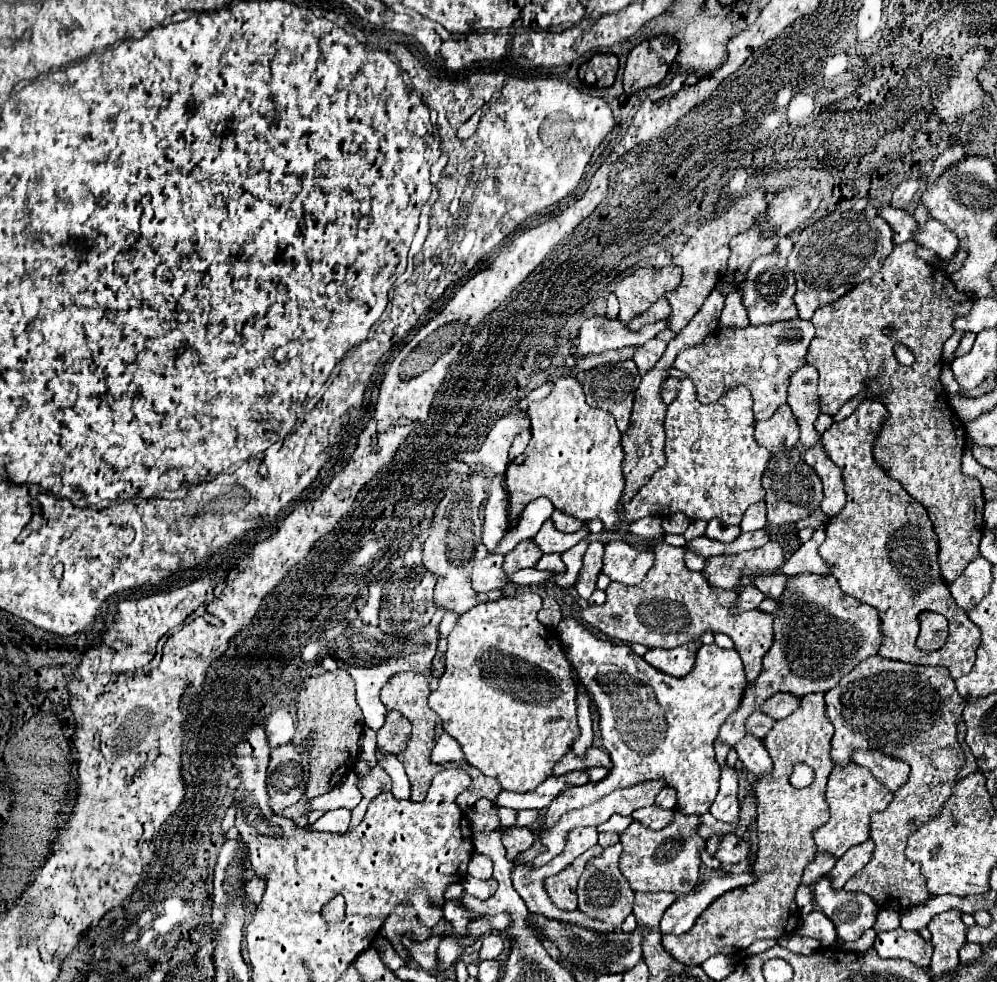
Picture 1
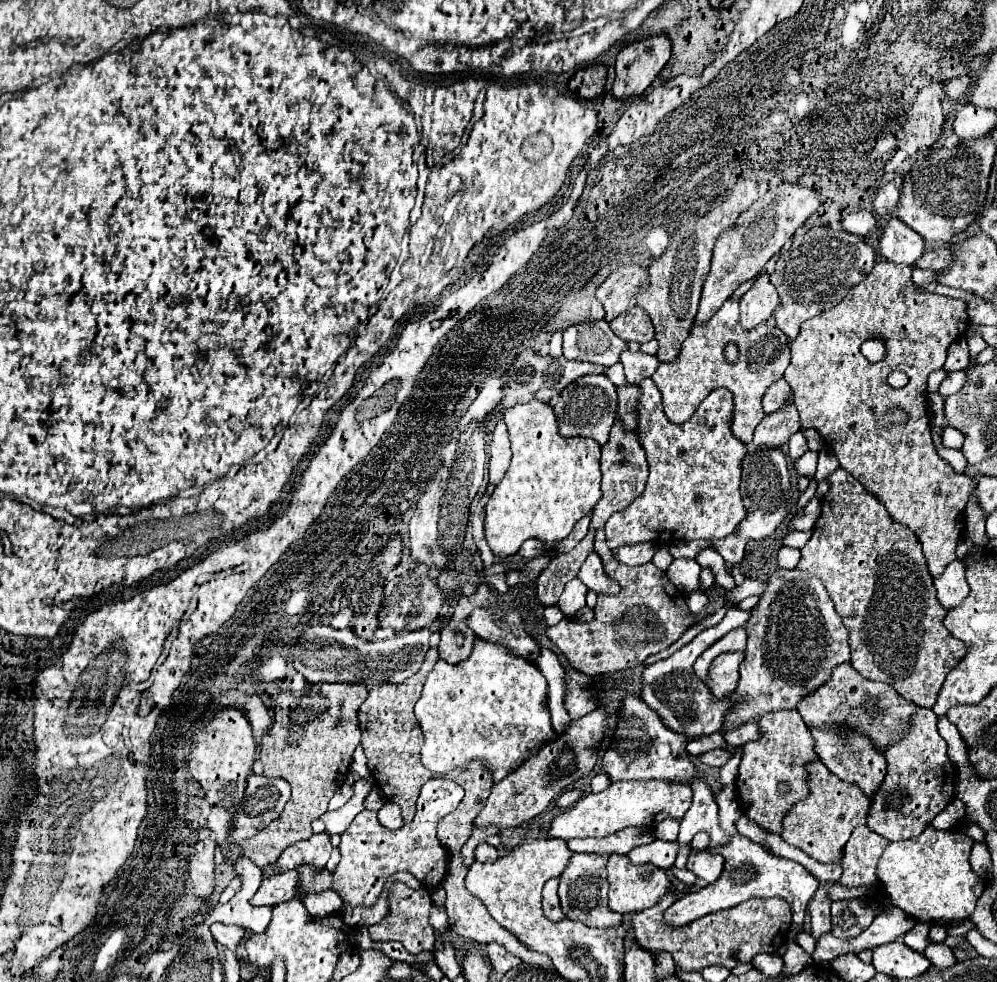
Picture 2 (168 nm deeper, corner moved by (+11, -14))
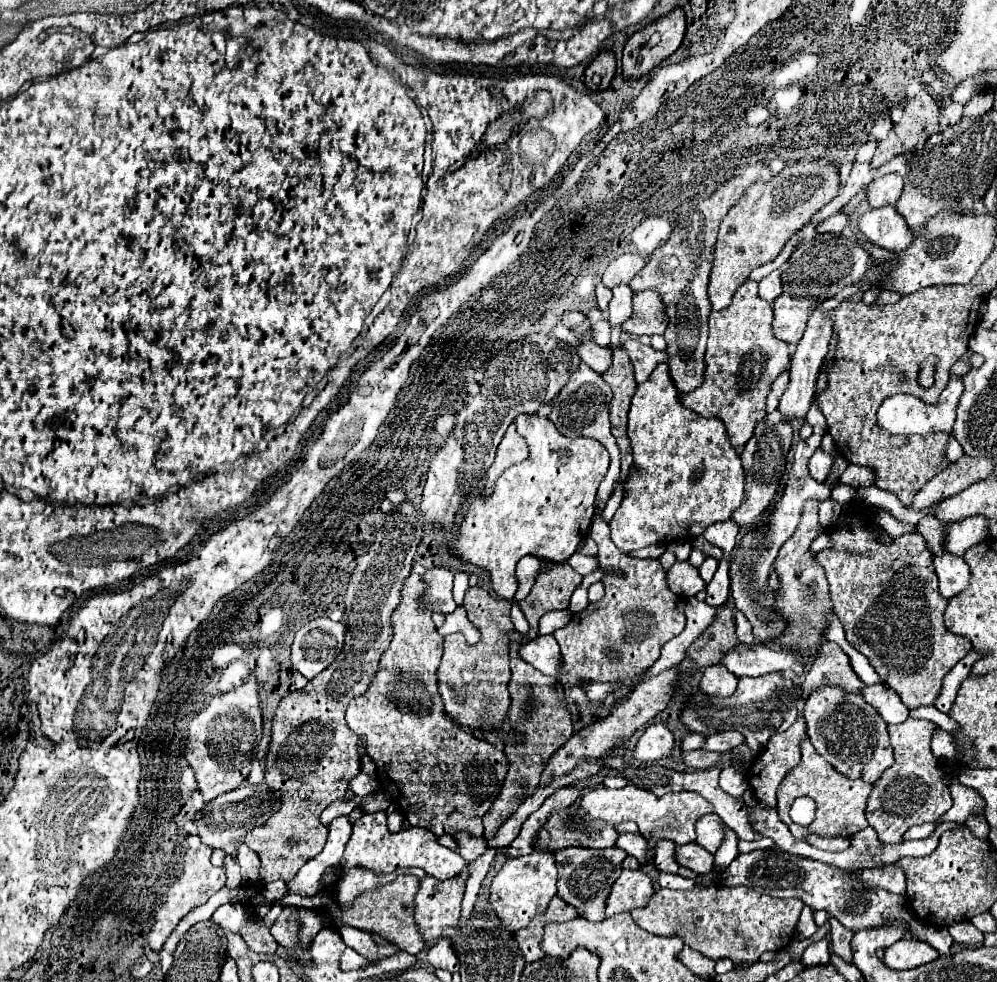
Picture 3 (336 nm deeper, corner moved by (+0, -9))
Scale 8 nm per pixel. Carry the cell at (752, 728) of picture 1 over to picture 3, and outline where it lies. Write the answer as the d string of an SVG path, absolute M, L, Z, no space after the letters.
M693 750L693 752L683 752L683 754L681 754L681 760L683 760L689 768L693 768L693 770L711 768L719 758L721 758L721 754L705 752L705 750Z

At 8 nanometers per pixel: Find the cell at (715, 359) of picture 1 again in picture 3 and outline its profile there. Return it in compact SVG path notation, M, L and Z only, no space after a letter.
M747 280L743 286L739 286L733 294L731 304L725 310L711 310L709 314L709 338L707 338L707 354L705 354L707 370L705 380L699 390L693 390L693 394L681 394L683 406L697 412L703 418L717 418L725 424L729 432L729 442L735 450L743 448L747 444L747 438L751 438L751 430L755 430L757 422L763 422L767 418L765 414L765 398L769 394L771 382L787 368L789 364L789 346L785 342L779 342L771 334L771 304L761 300L757 296L757 282Z

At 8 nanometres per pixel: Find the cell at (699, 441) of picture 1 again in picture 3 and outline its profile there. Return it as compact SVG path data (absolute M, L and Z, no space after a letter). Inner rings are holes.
M667 362L659 364L649 380L637 388L627 418L627 436L633 450L635 472L623 484L623 500L613 520L609 522L611 540L617 548L621 548L623 552L633 552L653 544L667 546L675 540L695 538L703 534L707 526L731 518L733 510L737 510L743 500L745 486L739 452L727 442L727 432L723 430L723 424L719 420L707 420L681 404ZM701 466L705 468L705 472L697 482L693 482L693 472Z

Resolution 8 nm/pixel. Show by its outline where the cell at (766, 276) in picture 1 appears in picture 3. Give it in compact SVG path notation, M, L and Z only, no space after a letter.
M773 270L759 282L759 296L767 302L773 302L781 294L781 270Z

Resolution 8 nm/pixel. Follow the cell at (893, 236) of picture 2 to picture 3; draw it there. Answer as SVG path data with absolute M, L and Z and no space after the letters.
M893 206L867 210L859 218L857 228L865 234L865 238L869 242L873 242L889 252L905 250L913 238L913 232L909 230L907 224L903 224L903 218L899 218L899 214Z

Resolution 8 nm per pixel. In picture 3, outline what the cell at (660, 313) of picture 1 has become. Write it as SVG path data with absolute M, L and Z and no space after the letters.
M643 290L633 294L633 316L621 328L633 336L663 334L667 328L667 314L659 292Z

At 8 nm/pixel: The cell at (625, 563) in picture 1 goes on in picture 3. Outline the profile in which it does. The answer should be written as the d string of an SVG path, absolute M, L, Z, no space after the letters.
M575 554L569 558L569 564L573 566L573 570L577 570L581 576L587 576L589 572L593 572L597 568L597 558L591 556L583 556L583 554Z

